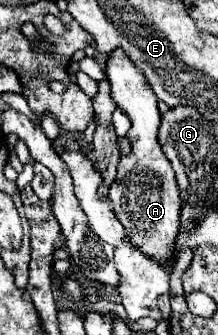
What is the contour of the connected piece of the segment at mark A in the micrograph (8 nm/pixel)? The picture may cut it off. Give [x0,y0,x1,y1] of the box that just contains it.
[106,49,182,265]

